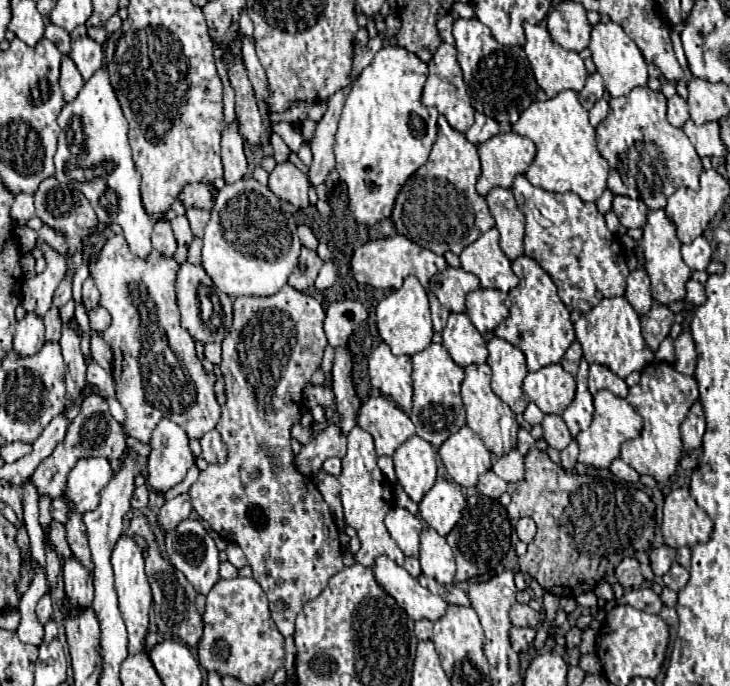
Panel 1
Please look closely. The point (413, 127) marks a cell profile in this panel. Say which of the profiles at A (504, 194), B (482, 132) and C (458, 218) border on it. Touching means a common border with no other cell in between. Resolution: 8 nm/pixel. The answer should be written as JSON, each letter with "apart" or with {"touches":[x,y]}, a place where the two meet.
{"A":"apart","B":"apart","C":{"touches":[416,170]}}

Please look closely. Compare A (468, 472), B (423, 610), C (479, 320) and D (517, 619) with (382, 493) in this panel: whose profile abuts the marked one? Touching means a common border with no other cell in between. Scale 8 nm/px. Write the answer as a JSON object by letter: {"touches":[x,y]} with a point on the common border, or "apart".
{"A":"apart","B":{"touches":[388,557]},"C":"apart","D":"apart"}

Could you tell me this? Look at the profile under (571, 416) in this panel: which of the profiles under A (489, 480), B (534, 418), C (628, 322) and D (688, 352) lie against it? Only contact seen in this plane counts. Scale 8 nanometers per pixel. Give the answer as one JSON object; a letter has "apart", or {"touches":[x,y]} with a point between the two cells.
{"A":"apart","B":"apart","C":{"touches":[586,359]},"D":"apart"}

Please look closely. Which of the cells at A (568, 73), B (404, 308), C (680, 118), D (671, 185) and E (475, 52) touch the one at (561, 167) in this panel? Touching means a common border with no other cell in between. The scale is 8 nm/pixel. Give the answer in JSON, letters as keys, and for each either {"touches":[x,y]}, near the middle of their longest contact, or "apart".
{"A":{"touches":[562,91]},"B":"apart","C":"apart","D":{"touches":[602,157]},"E":{"touches":[522,111]}}

